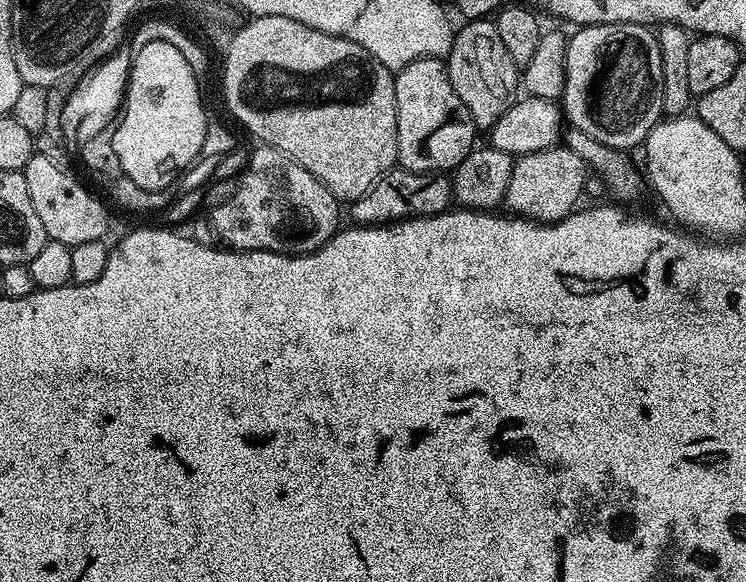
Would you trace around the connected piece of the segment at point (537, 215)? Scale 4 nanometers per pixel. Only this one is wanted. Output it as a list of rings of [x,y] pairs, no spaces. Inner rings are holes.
[[[557,146],[531,152],[516,160],[504,204],[509,213],[523,216],[526,220],[555,224],[557,220],[565,220],[570,213],[577,211],[588,176],[588,165],[578,154],[574,154],[574,150]]]

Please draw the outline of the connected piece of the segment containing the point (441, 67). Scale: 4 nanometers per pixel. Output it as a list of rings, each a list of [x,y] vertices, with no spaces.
[[[435,56],[415,60],[399,69],[394,79],[396,159],[399,167],[411,172],[451,173],[472,153],[478,129],[462,98],[454,94],[445,61]]]

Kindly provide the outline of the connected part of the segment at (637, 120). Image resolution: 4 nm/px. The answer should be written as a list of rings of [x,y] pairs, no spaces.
[[[585,24],[575,29],[576,33],[568,36],[566,46],[566,86],[562,97],[562,116],[571,127],[577,128],[582,134],[590,134],[598,142],[602,142],[611,148],[621,150],[639,149],[644,139],[650,134],[650,130],[659,124],[664,116],[662,106],[662,54],[658,50],[656,32],[651,27],[642,24]]]

